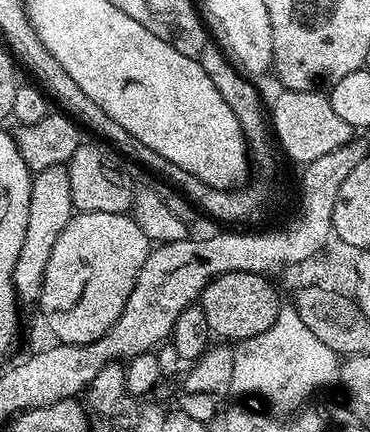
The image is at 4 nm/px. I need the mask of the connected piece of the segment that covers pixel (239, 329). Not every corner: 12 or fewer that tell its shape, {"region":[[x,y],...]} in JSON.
{"region":[[267,275],[213,278],[200,305],[215,339],[272,328],[280,299]]}

